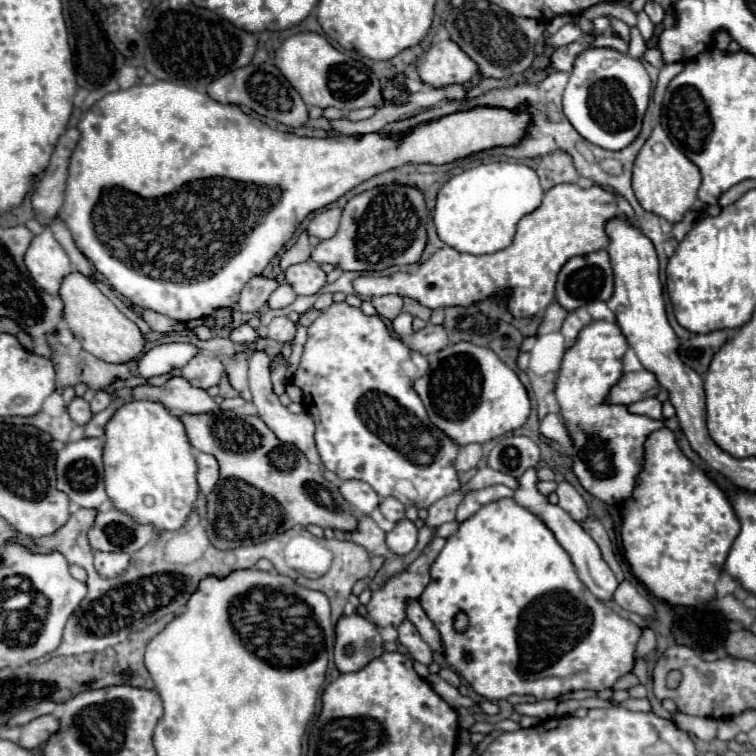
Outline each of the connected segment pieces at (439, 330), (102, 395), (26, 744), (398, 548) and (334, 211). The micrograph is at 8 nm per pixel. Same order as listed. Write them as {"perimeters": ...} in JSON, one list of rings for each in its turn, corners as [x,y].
{"perimeters":[[[[427,324],[423,330],[415,332],[409,338],[409,348],[415,350],[415,352],[421,352],[423,356],[435,354],[441,348],[445,348],[447,344],[449,344],[449,336],[447,336],[445,328],[443,326],[433,326],[433,324]]],[[[99,390],[99,392],[93,396],[93,400],[91,400],[91,410],[97,414],[97,412],[105,410],[105,408],[107,408],[111,402],[113,402],[113,394]]],[[[39,716],[35,720],[31,720],[29,724],[21,726],[21,738],[19,738],[19,746],[33,750],[41,744],[45,744],[49,740],[51,734],[55,734],[59,728],[59,722],[53,716]]],[[[401,520],[395,524],[395,528],[387,534],[387,548],[397,554],[405,556],[409,554],[417,544],[417,528],[411,520]]],[[[325,208],[315,214],[315,218],[309,222],[307,232],[311,236],[317,236],[319,240],[335,236],[341,220],[341,208]]]]}

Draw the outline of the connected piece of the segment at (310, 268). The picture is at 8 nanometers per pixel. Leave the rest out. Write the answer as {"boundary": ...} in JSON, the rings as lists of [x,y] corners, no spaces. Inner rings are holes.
{"boundary":[[[313,262],[293,264],[289,266],[285,276],[297,296],[317,294],[325,286],[325,272],[321,270],[319,264],[313,264]]]}

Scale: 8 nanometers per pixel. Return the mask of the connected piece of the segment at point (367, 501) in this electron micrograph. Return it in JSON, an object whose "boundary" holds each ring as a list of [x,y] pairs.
{"boundary":[[[347,480],[347,482],[343,482],[343,486],[339,490],[341,490],[343,498],[363,516],[371,516],[371,512],[381,502],[377,492],[373,492],[373,488],[369,488],[369,484],[365,484],[361,480]]]}

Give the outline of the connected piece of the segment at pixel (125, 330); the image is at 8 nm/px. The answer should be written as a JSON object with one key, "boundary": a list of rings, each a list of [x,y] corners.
{"boundary":[[[71,272],[63,280],[59,296],[65,304],[65,322],[69,324],[75,338],[81,342],[83,350],[111,364],[125,364],[141,356],[147,340],[137,328],[137,324],[131,322],[125,314],[121,314],[115,304],[107,296],[103,296],[101,290],[87,276]]]}

